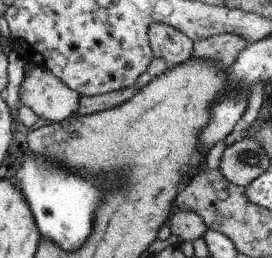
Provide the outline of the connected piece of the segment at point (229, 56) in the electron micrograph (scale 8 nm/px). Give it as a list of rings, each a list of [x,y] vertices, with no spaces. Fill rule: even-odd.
[[[223,33],[194,42],[193,59],[205,59],[219,65],[219,69],[228,69],[239,57],[239,53],[247,47],[247,39],[235,33]]]

